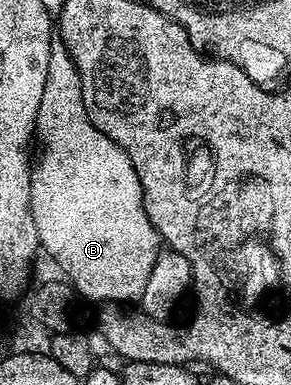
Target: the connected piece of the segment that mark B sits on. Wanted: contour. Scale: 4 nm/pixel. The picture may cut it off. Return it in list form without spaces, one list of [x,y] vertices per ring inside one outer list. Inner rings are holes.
[[[56,43],[52,46],[52,54],[50,55],[50,71],[48,72],[48,78],[46,79],[46,87],[44,88],[44,94],[42,95],[42,103],[40,104],[40,110],[38,111],[38,119],[36,120],[36,131],[35,136],[38,138],[39,144],[40,141],[44,144],[44,150],[40,153],[40,161],[38,157],[38,164],[34,169],[34,176],[32,178],[32,214],[34,215],[34,223],[38,227],[38,235],[40,236],[40,244],[42,246],[43,252],[46,254],[49,253],[50,256],[53,257],[54,260],[57,261],[58,264],[64,268],[63,276],[67,278],[69,282],[74,286],[75,292],[79,294],[81,298],[89,297],[90,300],[96,301],[95,303],[105,303],[105,302],[121,302],[121,303],[131,303],[135,302],[137,298],[139,298],[140,294],[144,292],[144,288],[146,287],[146,279],[150,279],[150,271],[154,267],[154,263],[156,262],[157,257],[160,256],[162,249],[162,238],[160,236],[160,232],[154,228],[152,225],[152,220],[148,217],[148,212],[144,209],[144,189],[140,186],[140,177],[136,173],[136,168],[134,167],[134,163],[129,159],[126,155],[126,151],[122,147],[118,147],[118,143],[114,143],[109,139],[105,133],[102,131],[98,131],[98,127],[94,127],[94,123],[90,119],[90,115],[86,111],[86,103],[82,99],[82,87],[80,86],[80,76],[78,75],[78,71],[76,70],[76,64],[74,63],[74,59],[68,53],[68,48],[64,46],[63,43]]]

